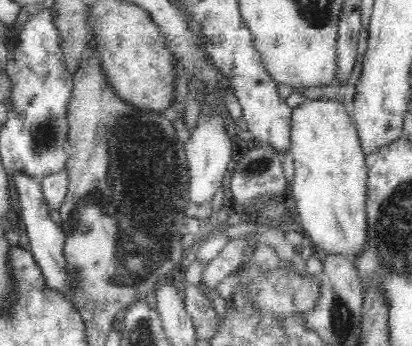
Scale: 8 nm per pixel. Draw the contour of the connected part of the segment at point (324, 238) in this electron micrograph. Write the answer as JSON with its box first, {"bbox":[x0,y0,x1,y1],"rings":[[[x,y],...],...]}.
{"bbox":[290,98,369,261],"rings":[[[306,98],[302,104],[292,110],[290,140],[295,169],[291,193],[297,205],[293,216],[303,227],[310,243],[328,254],[342,254],[353,261],[360,252],[363,252],[368,239],[366,198],[369,167],[368,157],[361,148],[350,115],[340,102]]]}

